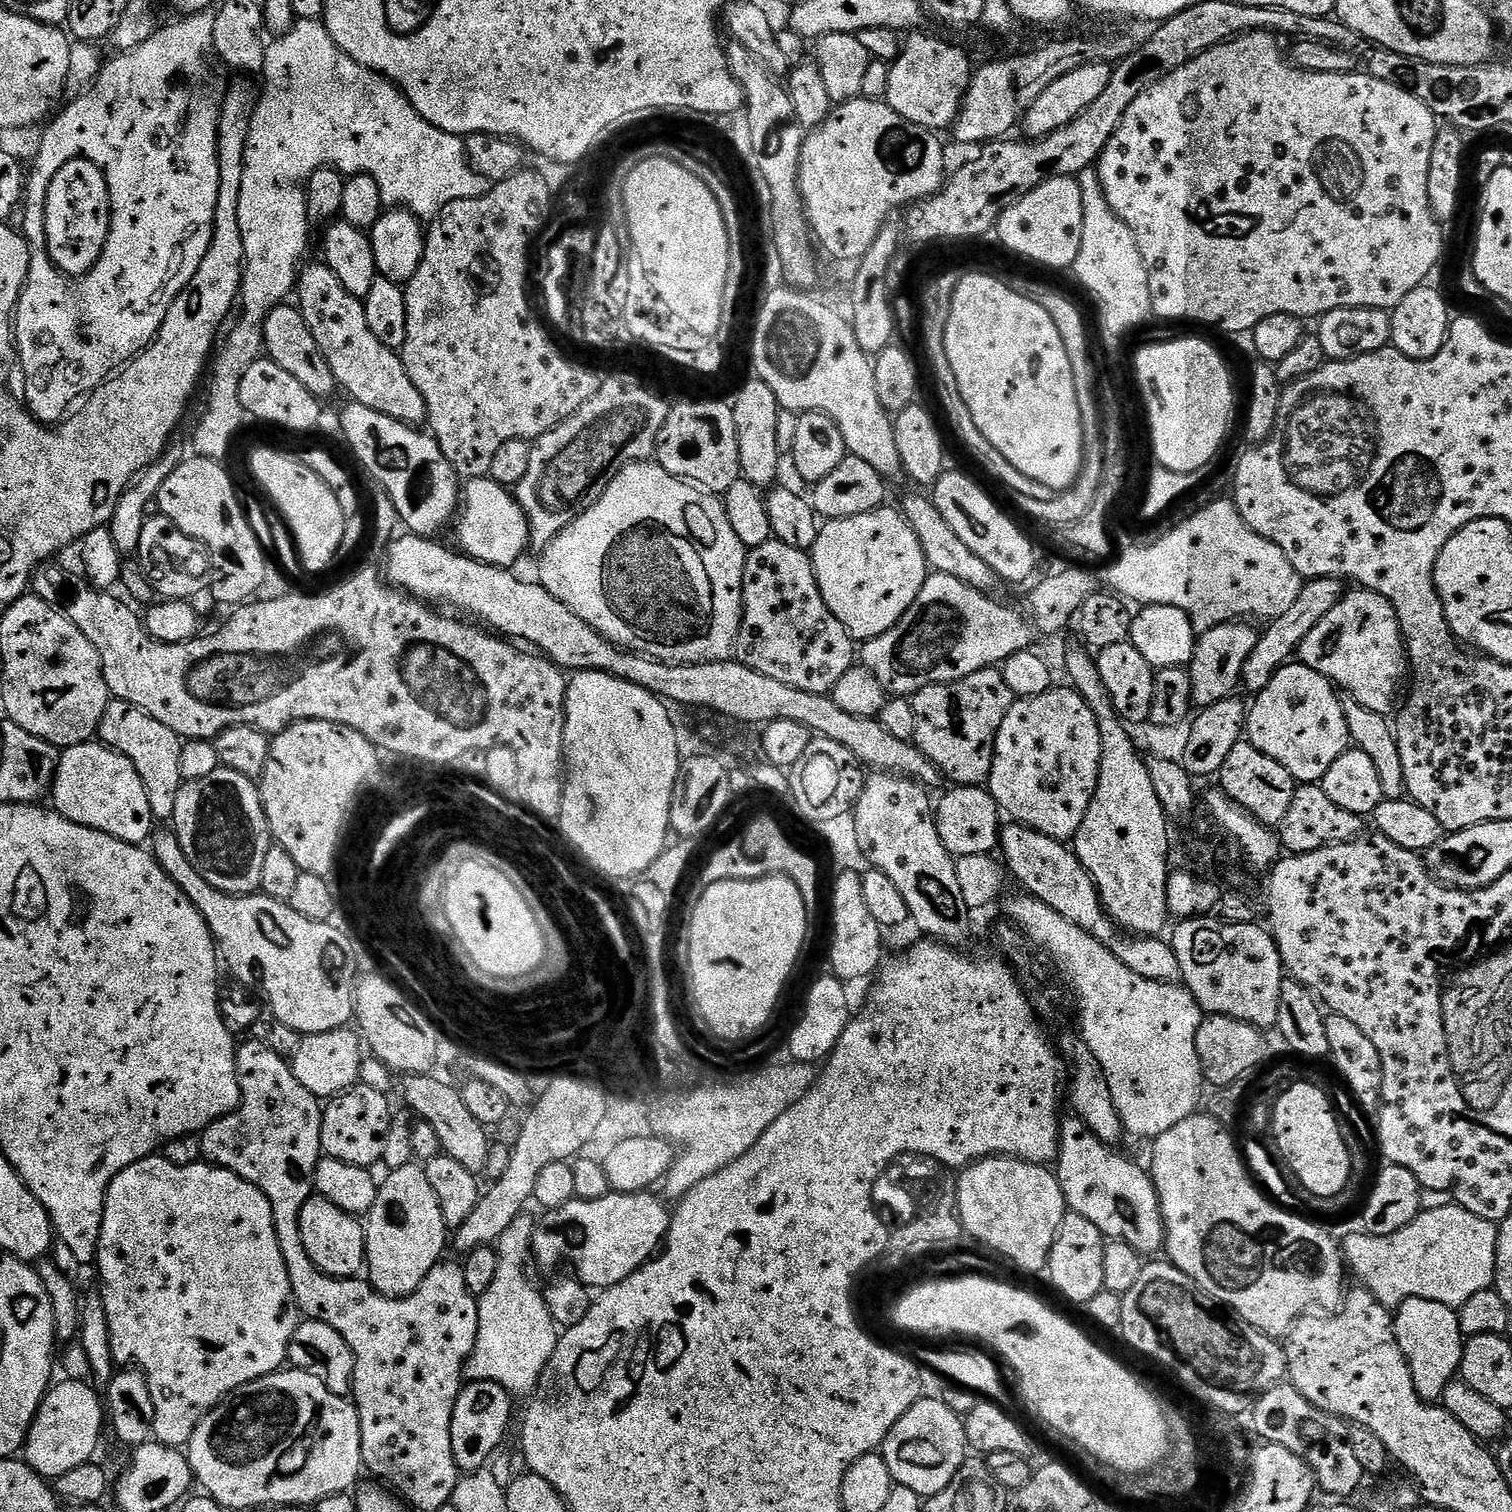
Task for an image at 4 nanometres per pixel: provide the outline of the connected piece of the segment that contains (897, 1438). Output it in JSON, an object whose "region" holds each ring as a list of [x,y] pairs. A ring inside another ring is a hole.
{"region":[[[921,1398],[909,1412],[896,1423],[884,1439],[882,1455],[890,1466],[893,1481],[909,1493],[927,1498],[946,1490],[964,1465],[969,1455],[968,1436],[964,1433],[962,1416],[955,1413],[940,1398]]]}

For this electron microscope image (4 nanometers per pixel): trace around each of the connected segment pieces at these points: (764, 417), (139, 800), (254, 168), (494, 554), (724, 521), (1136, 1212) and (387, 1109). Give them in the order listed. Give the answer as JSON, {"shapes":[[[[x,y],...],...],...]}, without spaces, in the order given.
{"shapes":[[[[759,378],[751,379],[741,386],[736,400],[731,401],[734,430],[738,438],[740,474],[756,488],[768,490],[777,483],[776,475],[780,472],[782,454],[778,450],[778,418],[782,409],[778,398],[774,398],[774,390],[770,390],[766,382]]],[[[103,742],[70,746],[60,752],[50,800],[56,803],[53,804],[55,811],[78,826],[86,826],[90,830],[110,834],[127,844],[144,846],[152,839],[154,817],[150,810],[150,798],[146,798],[146,786],[142,786],[142,778],[138,770],[134,770],[134,762],[130,762],[130,758],[126,758],[121,752],[114,751]]],[[[297,19],[295,23],[296,25],[285,36],[278,37],[276,41],[273,39],[268,45],[262,73],[264,89],[262,87],[259,89],[256,109],[250,118],[250,132],[246,134],[242,194],[238,194],[238,230],[242,230],[242,250],[244,251],[244,273],[240,283],[239,299],[242,301],[242,308],[244,304],[244,320],[238,321],[233,326],[228,341],[224,345],[222,345],[223,343],[219,345],[218,351],[210,364],[212,381],[208,384],[208,409],[205,410],[204,417],[197,422],[196,433],[192,436],[192,444],[196,447],[194,449],[195,455],[205,456],[207,460],[227,461],[228,451],[232,448],[232,439],[235,438],[236,431],[243,426],[244,420],[246,421],[246,413],[240,397],[242,378],[246,374],[246,370],[250,370],[250,366],[254,366],[254,362],[261,359],[264,352],[264,319],[268,317],[270,310],[274,310],[279,304],[285,303],[289,299],[288,295],[293,295],[296,287],[298,273],[302,267],[302,261],[305,259],[305,257],[303,258],[304,251],[308,248],[308,232],[304,229],[304,224],[306,225],[306,192],[302,185],[310,178],[310,174],[314,174],[314,170],[337,168],[348,178],[354,176],[374,178],[374,182],[378,182],[378,190],[382,194],[385,205],[399,206],[403,211],[412,212],[422,222],[432,221],[434,217],[440,215],[440,211],[450,202],[458,202],[466,198],[478,198],[482,194],[486,194],[490,187],[490,181],[482,178],[482,174],[478,174],[469,166],[468,155],[464,150],[463,136],[446,134],[446,130],[438,130],[438,126],[430,126],[430,122],[426,122],[426,118],[422,118],[422,114],[418,114],[418,110],[414,110],[414,106],[410,106],[410,102],[396,85],[391,84],[384,76],[378,75],[374,69],[354,62],[354,58],[350,58],[350,54],[346,54],[340,49],[334,42],[334,38],[330,38],[326,26],[320,20]]],[[[471,477],[464,486],[462,503],[454,522],[457,547],[467,556],[498,568],[513,569],[529,549],[529,522],[515,495],[491,477]]],[[[637,462],[627,464],[606,486],[602,498],[590,506],[580,516],[577,516],[568,527],[563,528],[539,553],[540,576],[538,583],[558,602],[565,604],[578,618],[582,618],[595,631],[598,631],[617,648],[642,656],[652,657],[654,660],[667,661],[673,666],[714,662],[727,660],[733,655],[740,629],[740,619],[744,613],[744,557],[746,549],[742,542],[738,542],[738,534],[730,527],[730,518],[726,518],[724,501],[719,495],[705,492],[694,484],[674,478],[666,474],[655,462]]],[[[1070,1114],[1061,1119],[1059,1154],[1054,1171],[1062,1187],[1065,1205],[1093,1222],[1107,1239],[1126,1242],[1141,1254],[1159,1253],[1164,1246],[1164,1220],[1152,1177],[1145,1169],[1143,1171],[1126,1157],[1113,1152],[1078,1116]]],[[[357,1083],[355,1086],[333,1096],[327,1101],[323,1109],[322,1134],[320,1135],[320,1151],[327,1159],[346,1162],[350,1166],[371,1169],[372,1164],[379,1165],[384,1158],[386,1150],[386,1134],[390,1134],[394,1108],[388,1105],[389,1097],[378,1090],[370,1090],[370,1086]]]]}

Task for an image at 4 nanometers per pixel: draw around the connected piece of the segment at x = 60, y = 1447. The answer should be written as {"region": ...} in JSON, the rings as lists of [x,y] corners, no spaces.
{"region":[[[64,1380],[45,1393],[22,1449],[22,1458],[36,1473],[55,1480],[76,1466],[89,1463],[106,1426],[106,1408],[89,1381]]]}

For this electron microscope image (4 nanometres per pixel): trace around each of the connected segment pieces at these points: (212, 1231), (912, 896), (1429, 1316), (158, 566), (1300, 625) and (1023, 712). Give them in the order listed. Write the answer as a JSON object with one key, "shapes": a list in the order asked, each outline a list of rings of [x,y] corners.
{"shapes":[[[[153,1154],[147,1156],[145,1160],[134,1162],[134,1166],[122,1170],[122,1174],[113,1178],[108,1191],[104,1194],[104,1217],[94,1268],[100,1271],[98,1291],[104,1300],[106,1318],[110,1322],[112,1357],[116,1359],[117,1365],[135,1366],[144,1373],[150,1386],[150,1398],[154,1398],[152,1434],[159,1443],[183,1449],[194,1434],[198,1422],[206,1418],[211,1408],[215,1408],[234,1390],[263,1376],[269,1376],[271,1372],[281,1371],[285,1367],[288,1347],[294,1338],[294,1330],[300,1325],[302,1313],[296,1304],[294,1290],[290,1286],[290,1274],[286,1270],[286,1262],[278,1246],[278,1234],[270,1202],[266,1194],[262,1194],[258,1186],[246,1182],[246,1178],[207,1162],[174,1166],[174,1162],[166,1162],[160,1154]]],[[[881,771],[869,775],[852,812],[854,826],[857,828],[857,842],[867,863],[875,871],[886,874],[886,878],[890,878],[890,882],[898,886],[902,898],[906,898],[911,923],[916,923],[924,931],[921,933],[925,937],[949,946],[960,946],[968,936],[970,909],[963,901],[961,887],[958,886],[956,861],[946,850],[946,846],[942,846],[942,838],[938,838],[934,800],[933,797],[928,797],[928,792],[929,789],[919,780],[907,776]]],[[[1410,1298],[1395,1309],[1392,1328],[1396,1332],[1398,1346],[1410,1366],[1414,1390],[1418,1390],[1418,1394],[1426,1401],[1443,1401],[1446,1386],[1457,1379],[1464,1353],[1466,1337],[1457,1309],[1442,1306],[1442,1302]]],[[[149,515],[142,526],[142,538],[138,541],[135,555],[138,557],[140,569],[146,574],[157,597],[165,600],[192,600],[203,588],[205,591],[209,583],[210,561],[207,548],[199,544],[190,534],[182,534],[182,530],[178,530],[178,526],[174,526],[174,522],[170,522],[168,516]]],[[[1338,576],[1307,581],[1302,594],[1298,594],[1297,600],[1290,605],[1290,610],[1286,610],[1286,614],[1282,614],[1277,620],[1271,621],[1265,627],[1268,629],[1257,635],[1254,650],[1250,650],[1250,658],[1246,658],[1242,677],[1243,687],[1245,689],[1248,687],[1249,693],[1255,694],[1270,686],[1270,678],[1274,678],[1278,669],[1284,667],[1299,653],[1300,644],[1306,638],[1306,634],[1310,634],[1310,630],[1314,630],[1318,621],[1326,618],[1326,614],[1330,614],[1330,610],[1338,606],[1338,602],[1344,599],[1345,591],[1345,581]]],[[[1054,686],[1046,694],[1013,701],[1006,718],[1002,720],[1002,726],[999,727],[995,758],[986,787],[1007,817],[1055,840],[1066,842],[1073,839],[1081,828],[1097,788],[1100,764],[1101,732],[1093,711],[1074,688]]]]}

